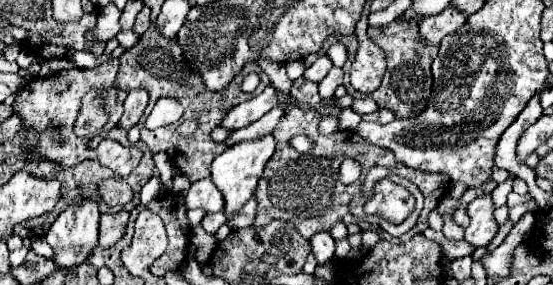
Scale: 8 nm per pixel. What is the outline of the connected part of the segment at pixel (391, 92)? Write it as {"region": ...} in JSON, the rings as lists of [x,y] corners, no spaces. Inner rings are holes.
{"region":[[[403,18],[393,20],[387,26],[369,26],[367,36],[385,50],[387,54],[387,72],[383,78],[383,84],[379,90],[375,90],[371,96],[379,108],[393,110],[397,118],[413,118],[417,112],[425,110],[427,100],[431,96],[431,62],[437,56],[439,46],[431,46],[429,42],[423,42],[421,38],[415,38],[415,30],[419,30],[421,18],[415,18],[415,22],[405,22]]]}

